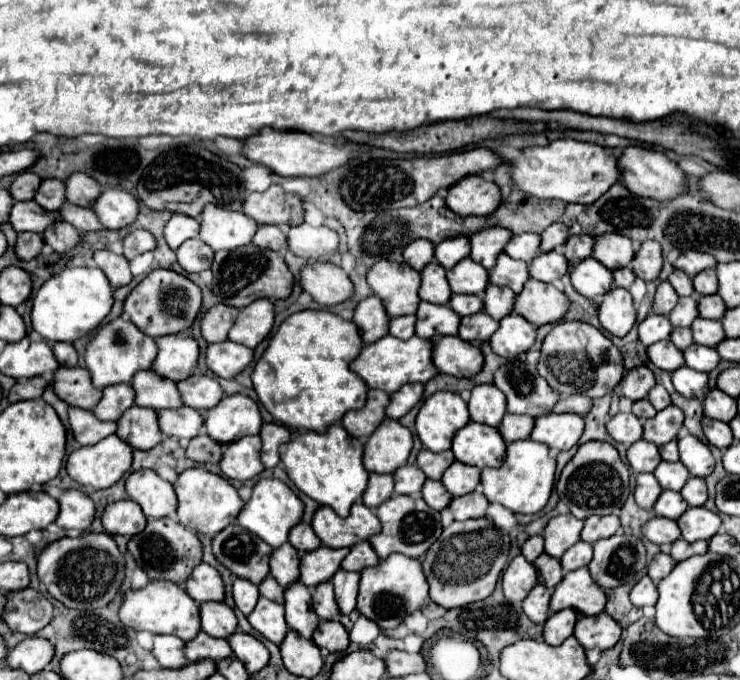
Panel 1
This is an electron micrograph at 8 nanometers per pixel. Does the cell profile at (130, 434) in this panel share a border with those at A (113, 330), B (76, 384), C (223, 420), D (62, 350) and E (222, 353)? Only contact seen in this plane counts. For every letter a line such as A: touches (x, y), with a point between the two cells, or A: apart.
A: apart
B: apart
C: apart
D: apart
E: apart

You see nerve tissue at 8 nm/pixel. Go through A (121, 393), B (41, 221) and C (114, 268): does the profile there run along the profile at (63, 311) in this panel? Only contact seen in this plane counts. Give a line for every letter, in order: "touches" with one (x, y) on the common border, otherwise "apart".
A: apart
B: apart
C: touches (104, 274)

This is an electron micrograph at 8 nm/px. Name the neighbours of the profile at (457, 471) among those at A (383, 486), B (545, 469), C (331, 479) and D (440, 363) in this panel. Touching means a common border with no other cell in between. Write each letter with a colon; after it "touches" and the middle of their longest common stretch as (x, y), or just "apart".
A: apart
B: touches (479, 479)
C: apart
D: apart

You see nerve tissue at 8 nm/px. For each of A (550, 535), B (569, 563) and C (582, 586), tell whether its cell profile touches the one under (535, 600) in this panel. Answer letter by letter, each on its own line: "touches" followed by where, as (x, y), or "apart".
A: apart
B: apart
C: touches (548, 603)

